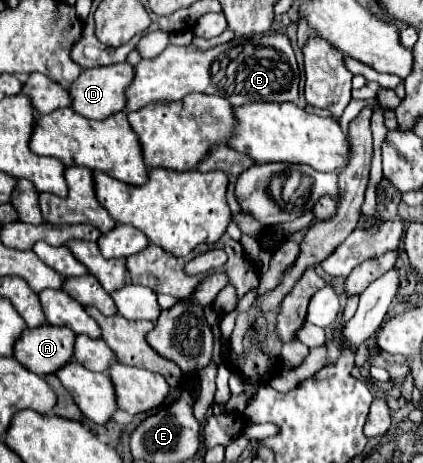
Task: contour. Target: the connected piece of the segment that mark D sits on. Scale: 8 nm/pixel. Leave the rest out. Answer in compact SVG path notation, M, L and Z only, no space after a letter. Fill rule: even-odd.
M127 61L83 69L81 75L69 87L71 109L89 119L105 119L117 111L123 111L125 109L125 89L131 81L133 81L133 67Z

